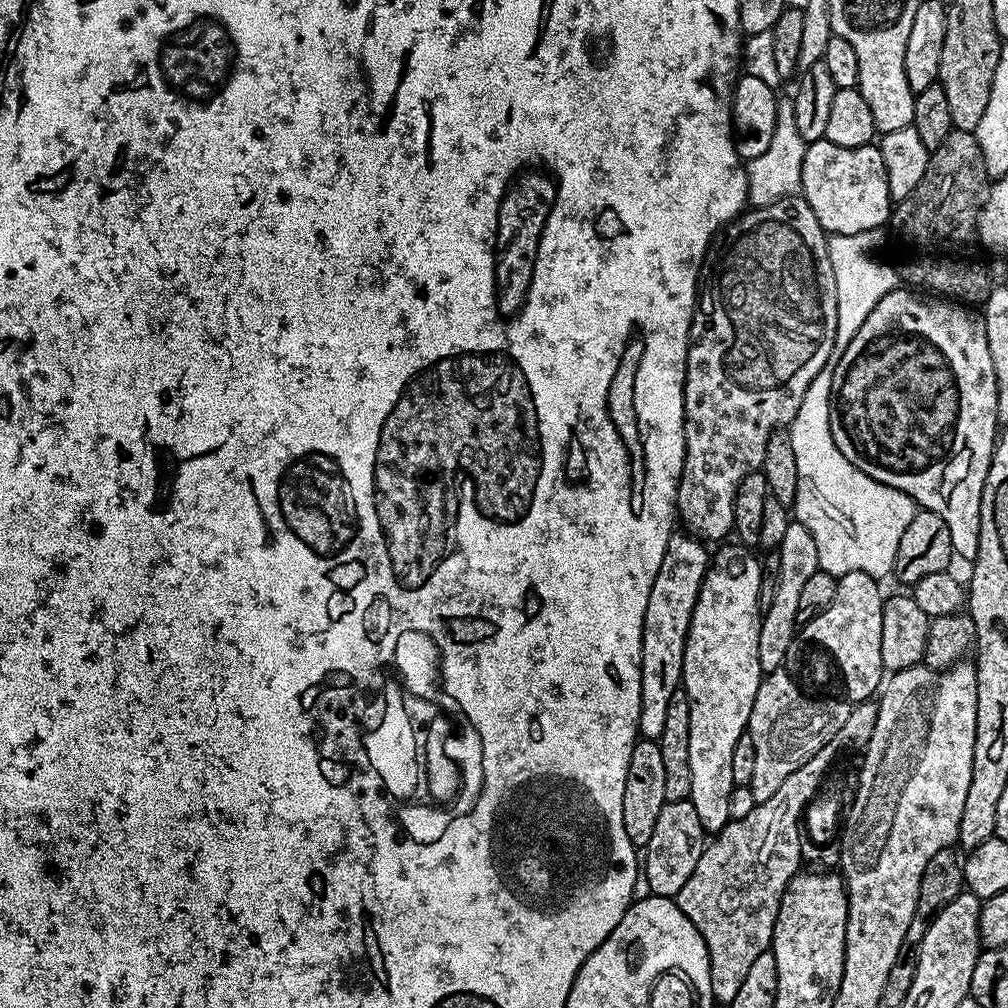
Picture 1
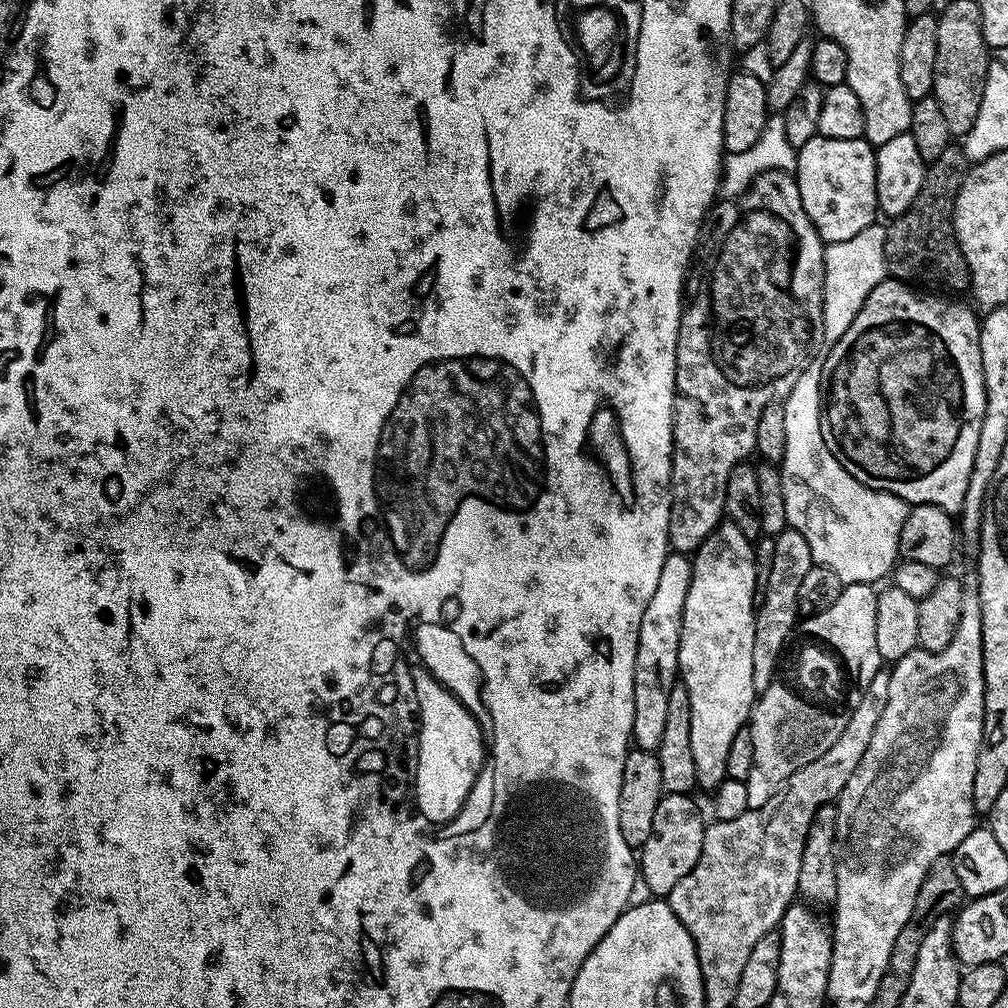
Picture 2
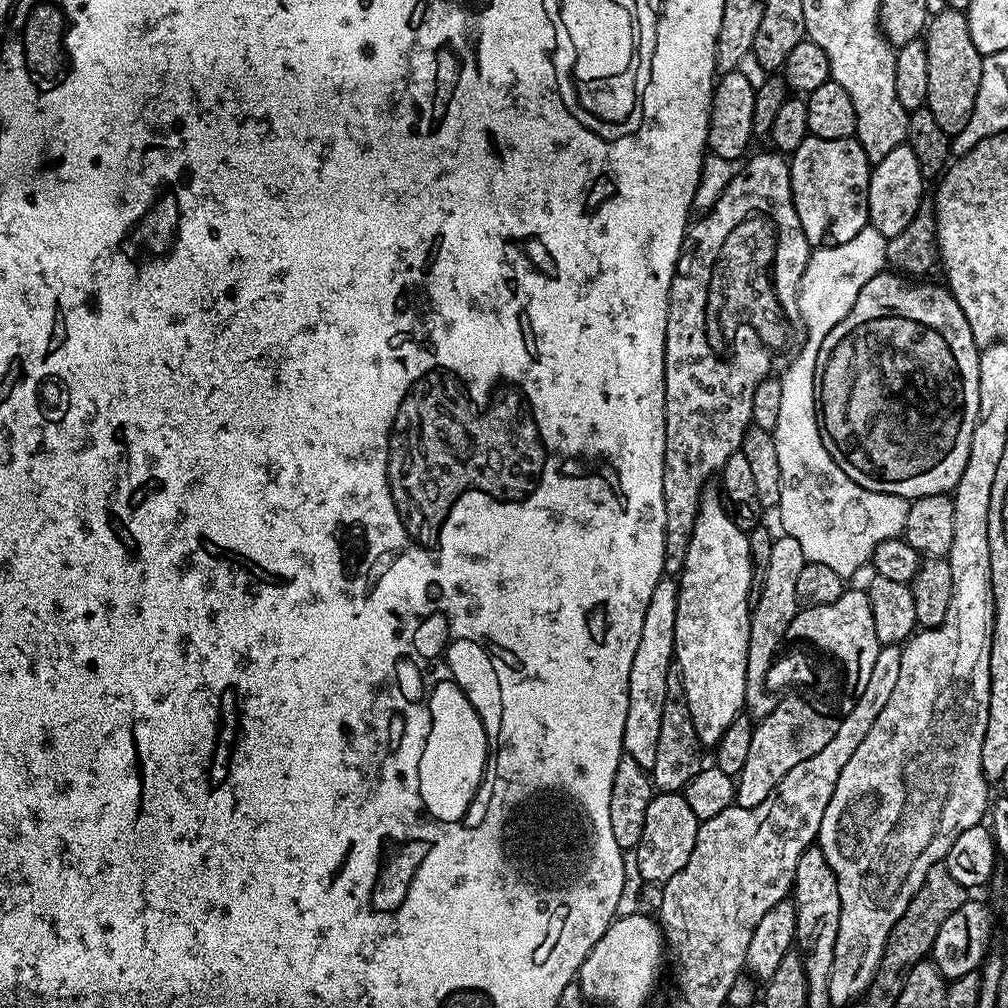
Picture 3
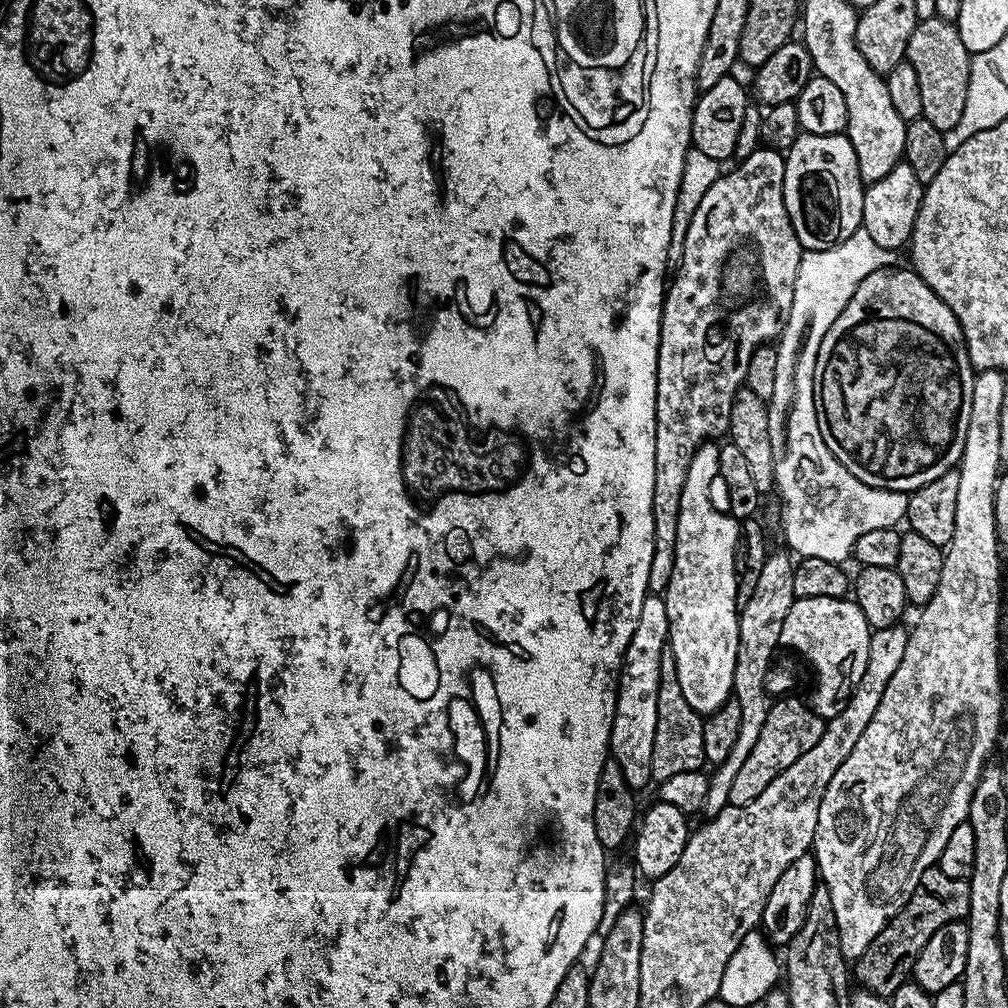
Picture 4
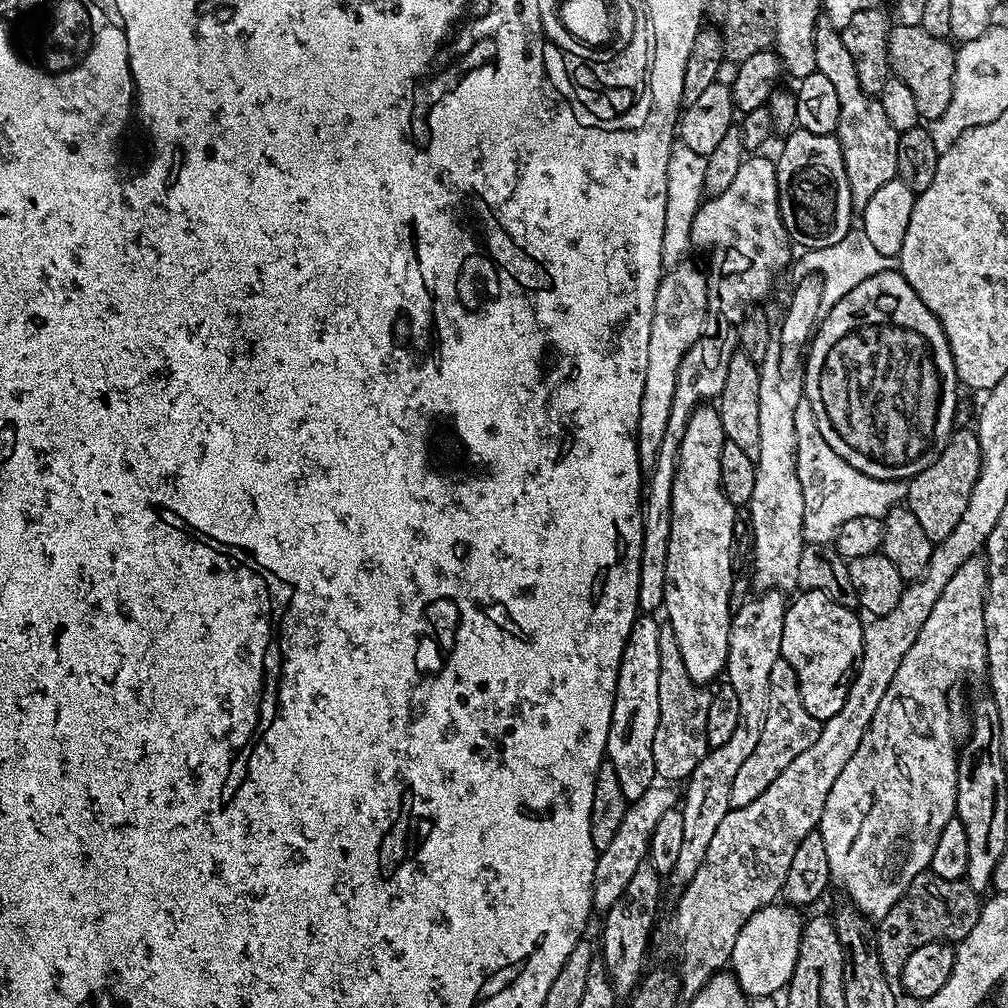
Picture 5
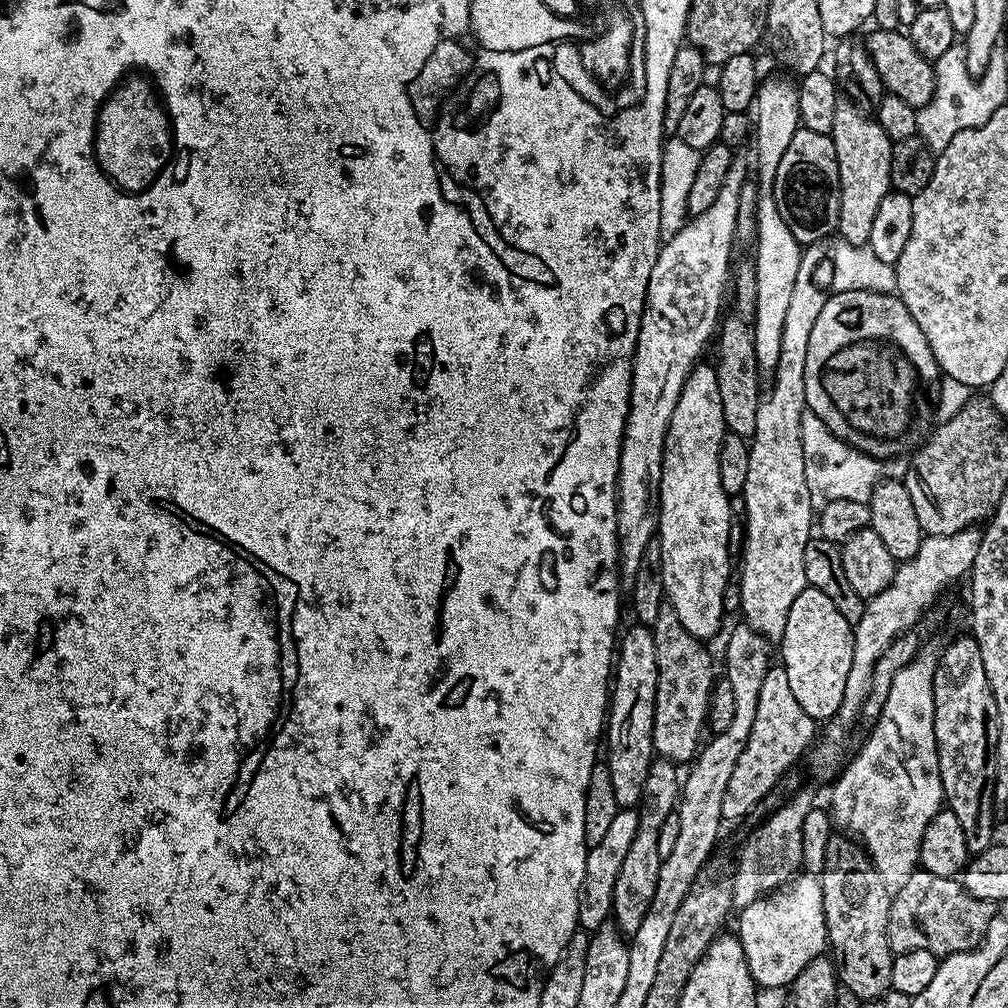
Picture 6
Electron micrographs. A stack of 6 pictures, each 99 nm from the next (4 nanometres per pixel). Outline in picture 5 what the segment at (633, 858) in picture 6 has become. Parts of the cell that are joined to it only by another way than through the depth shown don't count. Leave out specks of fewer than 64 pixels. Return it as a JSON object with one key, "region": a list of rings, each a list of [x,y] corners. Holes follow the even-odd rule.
{"region":[[[645,862],[638,866],[634,878],[630,878],[626,885],[626,890],[622,890],[622,898],[618,898],[618,902],[614,902],[614,906],[610,906],[610,910],[603,913],[604,933],[600,936],[601,948],[598,948],[598,952],[617,997],[631,997],[642,979],[648,939],[651,938],[652,927],[656,924],[656,911],[660,908],[660,884],[662,878],[652,869],[651,864]]]}

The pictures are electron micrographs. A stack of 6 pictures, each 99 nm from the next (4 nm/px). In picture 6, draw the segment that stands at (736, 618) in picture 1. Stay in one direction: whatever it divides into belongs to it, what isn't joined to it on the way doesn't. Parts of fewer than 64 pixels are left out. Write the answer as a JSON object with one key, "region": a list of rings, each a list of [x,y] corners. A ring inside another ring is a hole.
{"region":[[[697,363],[686,378],[670,418],[662,458],[658,539],[667,603],[694,638],[708,642],[726,620],[723,590],[730,577],[728,539],[732,536],[732,508],[728,505],[730,497],[722,490],[716,461],[716,449],[722,446],[726,431],[722,397],[715,367],[704,363]]]}

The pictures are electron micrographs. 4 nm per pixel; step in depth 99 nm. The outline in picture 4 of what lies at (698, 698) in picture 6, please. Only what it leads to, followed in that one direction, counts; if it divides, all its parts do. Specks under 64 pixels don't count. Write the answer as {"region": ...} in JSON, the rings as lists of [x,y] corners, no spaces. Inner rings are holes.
{"region":[[[662,650],[662,666],[658,682],[658,726],[654,734],[654,750],[652,751],[652,779],[656,782],[669,779],[674,774],[687,771],[698,771],[705,767],[706,761],[702,750],[702,730],[705,717],[686,702],[682,694],[682,686],[678,682],[678,670],[674,666],[674,650]]]}

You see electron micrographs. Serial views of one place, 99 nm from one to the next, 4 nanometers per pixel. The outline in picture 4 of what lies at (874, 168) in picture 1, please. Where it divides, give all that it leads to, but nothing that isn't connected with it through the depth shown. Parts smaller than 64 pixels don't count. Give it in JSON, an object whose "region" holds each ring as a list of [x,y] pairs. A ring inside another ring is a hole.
{"region":[[[800,134],[784,158],[784,201],[801,249],[830,250],[857,232],[864,222],[865,187],[847,134]]]}

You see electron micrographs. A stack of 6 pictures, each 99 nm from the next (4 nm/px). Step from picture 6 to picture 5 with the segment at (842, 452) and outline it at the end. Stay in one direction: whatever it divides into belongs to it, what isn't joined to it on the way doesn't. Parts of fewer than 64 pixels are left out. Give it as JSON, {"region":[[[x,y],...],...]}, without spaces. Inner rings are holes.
{"region":[[[800,400],[798,410],[794,410],[794,434],[796,469],[798,482],[802,484],[804,507],[802,531],[807,543],[828,544],[835,541],[836,531],[842,522],[850,522],[850,518],[882,518],[889,509],[907,499],[907,481],[870,478],[870,474],[854,470],[850,462],[834,454],[826,438],[822,438],[822,430],[818,430],[818,422],[814,418],[814,410],[810,410],[808,400]]]}

